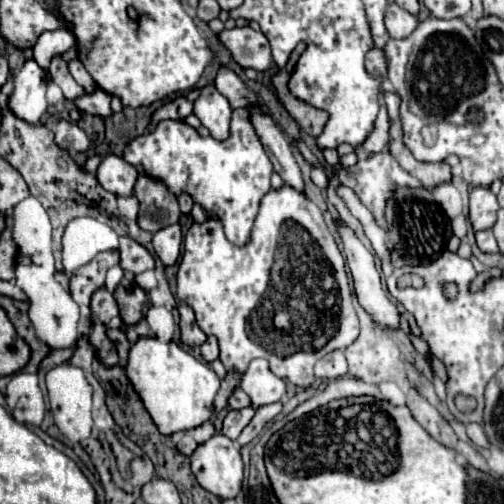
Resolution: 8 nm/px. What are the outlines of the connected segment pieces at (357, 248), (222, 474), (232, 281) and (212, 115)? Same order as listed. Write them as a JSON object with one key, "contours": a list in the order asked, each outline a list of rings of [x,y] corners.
{"contours":[[[[342,220],[336,222],[336,230],[342,238],[342,252],[346,256],[346,262],[352,270],[352,280],[354,280],[354,290],[360,298],[360,304],[374,316],[376,322],[380,322],[386,328],[398,328],[398,318],[400,312],[396,304],[386,296],[382,282],[380,282],[380,272],[376,270],[374,256],[362,246],[358,236],[354,234],[352,228],[348,228]]],[[[214,434],[194,450],[190,460],[192,474],[204,490],[220,500],[238,496],[244,478],[244,464],[240,446],[234,440],[228,440],[224,434]]],[[[284,186],[280,192],[270,190],[264,196],[252,238],[244,248],[230,244],[222,224],[214,218],[208,218],[204,224],[194,224],[184,238],[184,254],[176,278],[176,296],[194,310],[200,330],[206,336],[218,338],[220,362],[226,370],[244,374],[250,360],[266,358],[276,376],[298,388],[310,388],[316,382],[312,372],[314,364],[338,348],[348,348],[358,338],[358,316],[352,306],[344,256],[320,208],[290,186]]],[[[212,82],[206,84],[200,90],[200,96],[194,100],[194,114],[210,130],[214,138],[224,140],[224,136],[228,136],[232,108],[228,100],[214,88]]]]}

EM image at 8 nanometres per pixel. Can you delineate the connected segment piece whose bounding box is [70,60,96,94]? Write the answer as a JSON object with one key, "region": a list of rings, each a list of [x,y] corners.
{"region":[[[72,60],[72,62],[70,62],[70,74],[72,74],[74,80],[84,88],[86,94],[92,94],[92,92],[96,90],[94,80],[88,76],[88,72],[86,72],[86,68],[80,64],[80,60]]]}

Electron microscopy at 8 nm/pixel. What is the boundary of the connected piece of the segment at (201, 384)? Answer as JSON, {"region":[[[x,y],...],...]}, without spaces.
{"region":[[[138,338],[128,352],[126,376],[164,436],[180,430],[194,430],[212,418],[212,402],[220,388],[220,380],[206,362],[196,360],[174,342]]]}

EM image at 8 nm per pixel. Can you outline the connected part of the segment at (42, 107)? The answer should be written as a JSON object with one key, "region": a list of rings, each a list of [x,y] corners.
{"region":[[[28,60],[22,70],[14,74],[12,82],[14,90],[8,96],[10,112],[28,124],[36,124],[48,108],[44,70],[34,60]]]}

